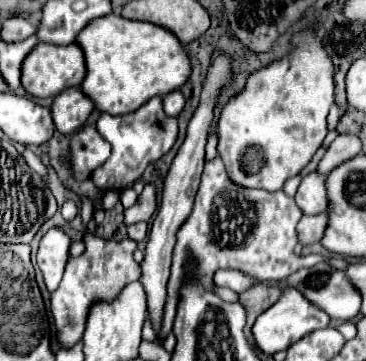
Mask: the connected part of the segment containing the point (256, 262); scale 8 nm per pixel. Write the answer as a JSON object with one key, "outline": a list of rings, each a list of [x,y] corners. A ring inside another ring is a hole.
{"outline":[[[219,156],[213,162],[207,162],[193,212],[177,232],[177,246],[173,252],[171,278],[167,284],[167,300],[159,332],[161,342],[173,330],[179,292],[189,280],[185,276],[195,278],[199,284],[205,284],[209,290],[219,294],[219,286],[213,282],[213,274],[219,268],[233,268],[263,282],[281,282],[289,276],[289,272],[295,272],[297,268],[311,268],[315,262],[323,260],[321,256],[297,256],[293,252],[297,244],[295,228],[301,216],[303,212],[295,200],[285,196],[283,190],[265,192],[241,188],[229,180]]]}

